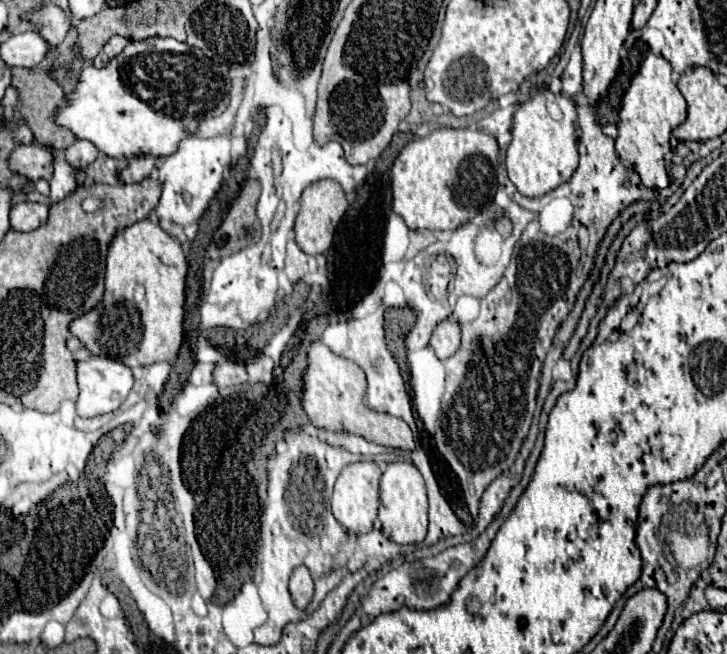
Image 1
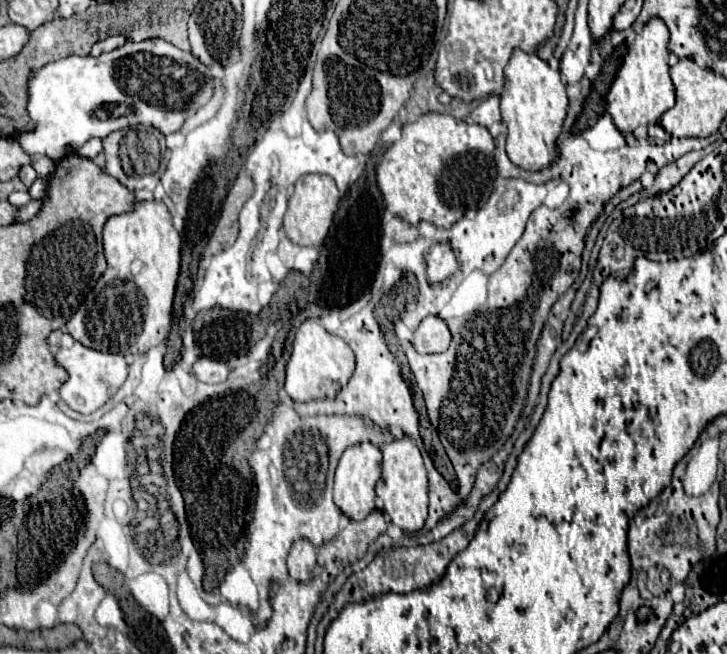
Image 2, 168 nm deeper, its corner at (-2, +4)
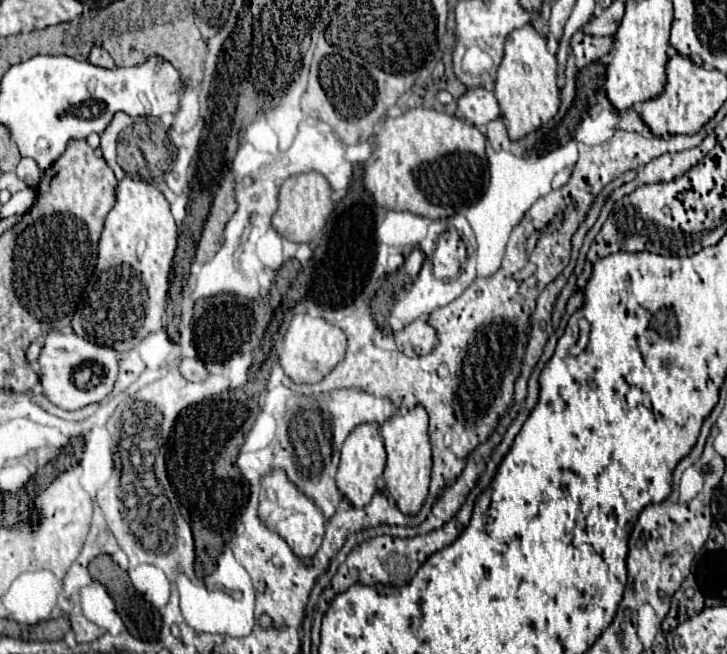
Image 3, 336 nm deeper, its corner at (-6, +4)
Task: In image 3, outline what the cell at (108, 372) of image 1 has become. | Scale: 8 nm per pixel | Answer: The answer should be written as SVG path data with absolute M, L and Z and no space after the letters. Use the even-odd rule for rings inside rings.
M44 334L44 346L38 356L38 374L44 396L62 410L78 410L100 402L112 392L118 376L118 358L112 348L102 348L76 334Z

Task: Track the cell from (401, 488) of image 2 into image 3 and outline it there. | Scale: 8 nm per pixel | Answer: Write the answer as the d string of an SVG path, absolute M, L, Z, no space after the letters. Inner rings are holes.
M416 404L412 410L394 414L380 426L380 434L384 438L384 446L386 446L386 454L388 454L386 468L384 468L386 490L404 514L416 514L428 496L430 468L432 468L428 414L426 414L424 406Z

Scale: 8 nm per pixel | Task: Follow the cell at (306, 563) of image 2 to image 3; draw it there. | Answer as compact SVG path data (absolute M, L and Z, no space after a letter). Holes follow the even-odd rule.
M270 472L268 476L260 478L260 502L258 502L258 518L262 524L266 524L268 530L276 532L282 536L288 546L300 556L300 558L310 558L316 554L316 550L322 544L324 538L324 526L326 518L316 508L314 500L310 496L304 496L296 484L292 484L286 476L286 472Z

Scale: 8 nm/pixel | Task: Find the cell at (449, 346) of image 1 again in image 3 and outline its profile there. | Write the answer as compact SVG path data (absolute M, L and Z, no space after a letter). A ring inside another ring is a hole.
M414 320L412 324L404 326L404 330L392 332L392 336L396 348L406 356L430 354L438 344L436 330L426 320Z

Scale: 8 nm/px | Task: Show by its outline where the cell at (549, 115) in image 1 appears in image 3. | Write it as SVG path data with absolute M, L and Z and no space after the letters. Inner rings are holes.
M526 24L524 28L512 30L508 34L504 42L504 58L494 80L494 96L512 140L526 136L556 116L560 104L556 68L556 58L548 52L546 38L540 36L532 24Z

